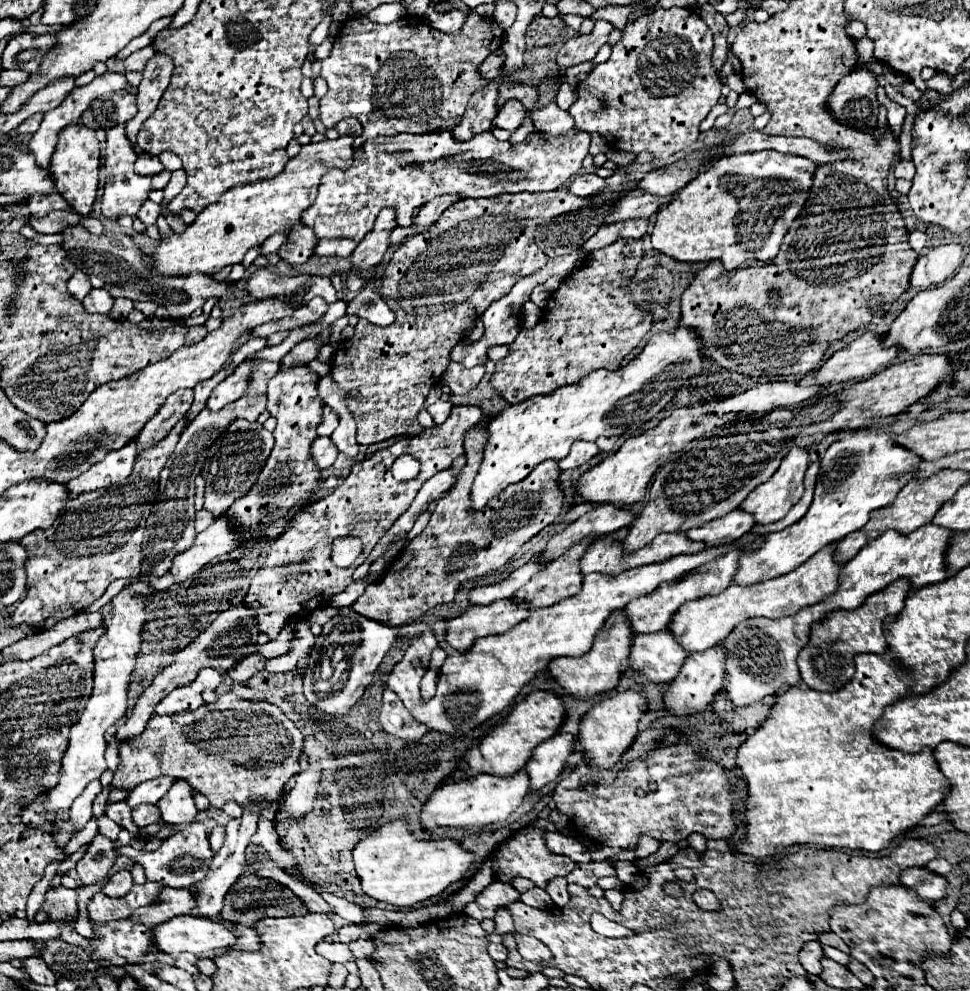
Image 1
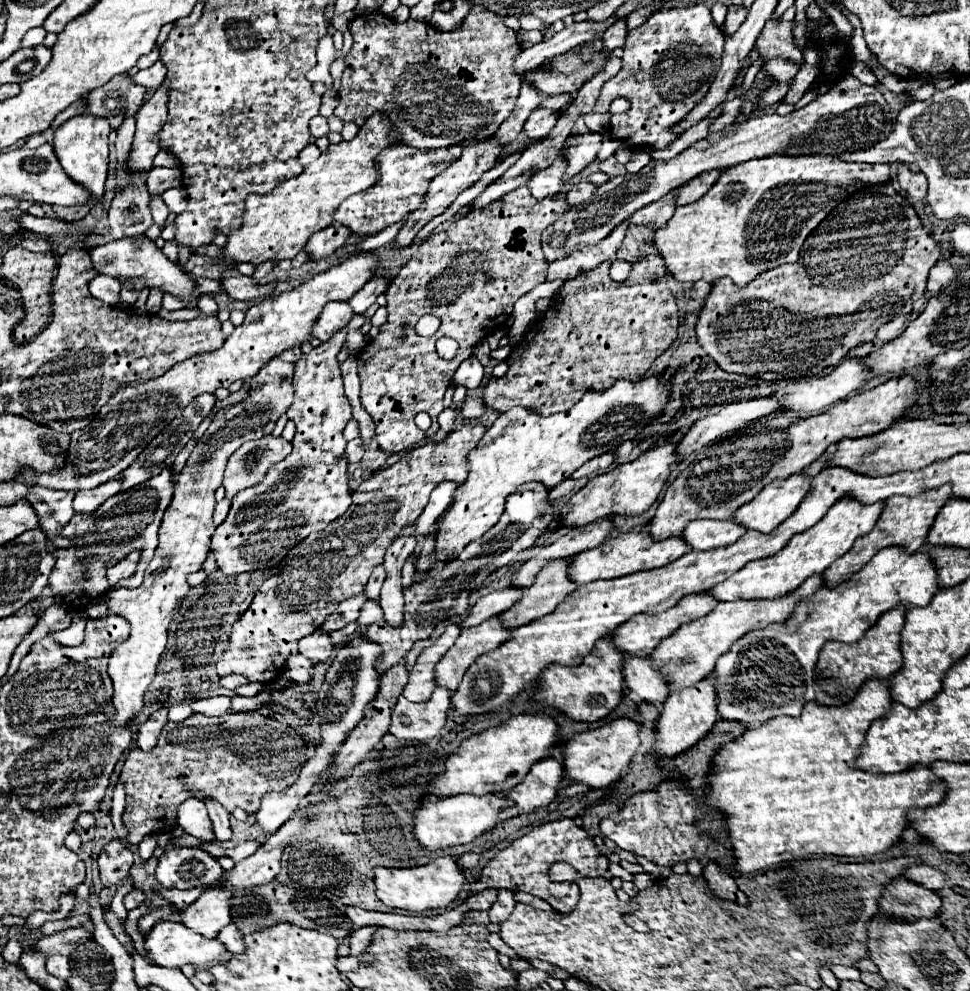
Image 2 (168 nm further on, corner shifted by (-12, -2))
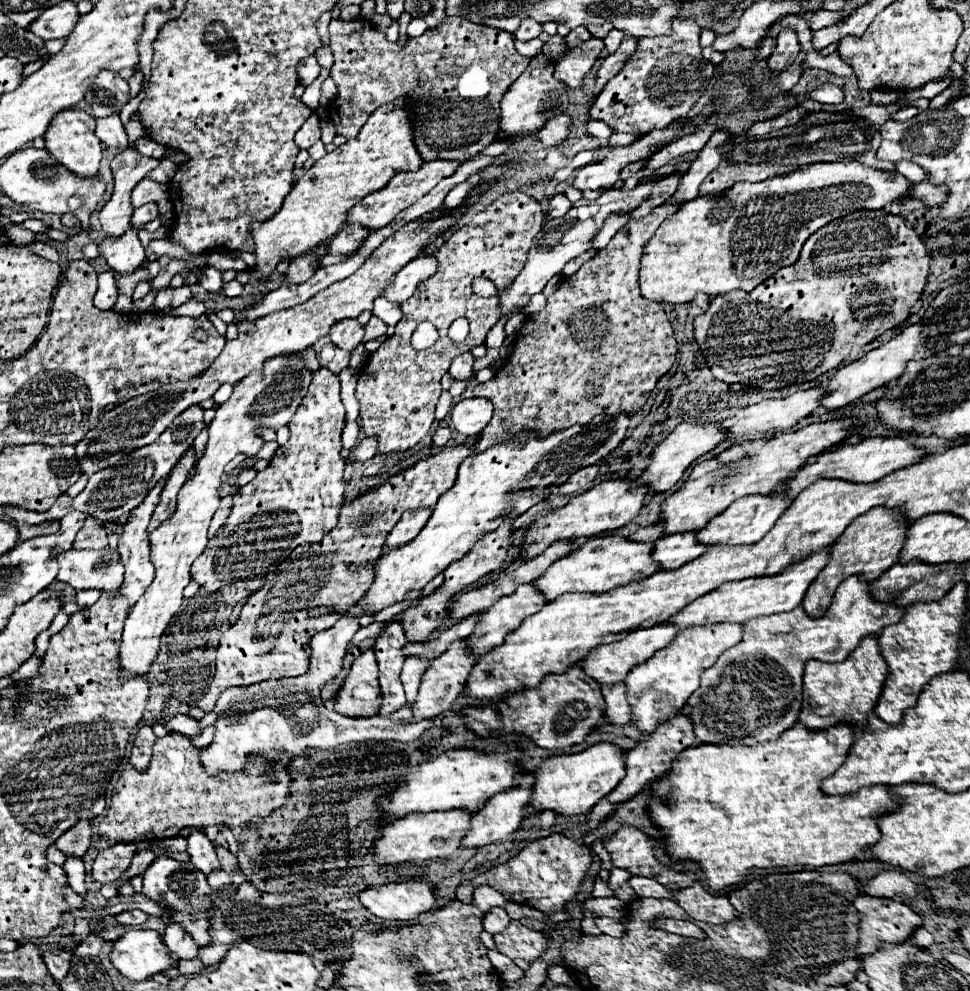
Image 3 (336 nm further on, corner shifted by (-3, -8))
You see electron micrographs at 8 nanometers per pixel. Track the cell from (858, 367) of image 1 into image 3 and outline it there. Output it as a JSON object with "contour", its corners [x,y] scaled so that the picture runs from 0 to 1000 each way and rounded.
{"contour":[[[842,388],[842,391],[836,391],[832,395],[820,395],[811,401],[805,401],[805,403],[787,403],[778,409],[772,409],[768,413],[762,413],[760,419],[756,421],[749,421],[743,431],[747,431],[752,435],[749,441],[756,441],[756,443],[762,443],[766,439],[789,439],[789,437],[795,437],[795,435],[813,435],[818,433],[820,427],[824,427],[826,423],[834,421],[838,415],[842,415],[846,411],[846,403],[851,401],[851,391]]]}

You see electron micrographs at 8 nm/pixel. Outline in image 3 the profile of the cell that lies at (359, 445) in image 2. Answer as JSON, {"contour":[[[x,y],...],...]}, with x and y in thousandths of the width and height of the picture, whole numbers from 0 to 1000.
{"contour":[[[376,441],[364,453],[364,463],[366,465],[378,465],[378,463],[382,463],[387,459],[389,459],[389,445],[387,445],[387,441]]]}

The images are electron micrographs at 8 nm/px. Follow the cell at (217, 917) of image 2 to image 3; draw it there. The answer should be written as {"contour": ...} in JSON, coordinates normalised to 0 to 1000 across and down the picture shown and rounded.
{"contour":[[[174,931],[172,933],[168,950],[182,968],[197,968],[207,960],[203,956],[203,952],[199,952],[199,946],[185,931]]]}

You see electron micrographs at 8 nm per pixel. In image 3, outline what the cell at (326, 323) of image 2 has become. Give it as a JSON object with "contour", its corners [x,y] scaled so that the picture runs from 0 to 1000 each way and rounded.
{"contour":[[[352,322],[352,326],[343,328],[339,332],[339,342],[356,354],[362,354],[374,344],[374,330],[368,326],[368,322]]]}

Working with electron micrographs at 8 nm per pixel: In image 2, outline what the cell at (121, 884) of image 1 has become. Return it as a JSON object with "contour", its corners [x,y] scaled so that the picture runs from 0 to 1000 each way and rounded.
{"contour":[[[136,897],[136,899],[128,905],[128,913],[130,913],[130,917],[132,917],[132,919],[136,919],[136,917],[144,915],[146,911],[148,911],[148,901],[146,901],[146,899],[142,899],[142,897]]]}

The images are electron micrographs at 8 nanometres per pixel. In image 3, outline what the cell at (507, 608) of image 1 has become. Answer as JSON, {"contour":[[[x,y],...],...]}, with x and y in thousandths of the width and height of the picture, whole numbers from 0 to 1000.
{"contour":[[[475,645],[475,647],[467,649],[467,651],[463,651],[463,655],[459,659],[455,659],[451,665],[446,665],[442,675],[434,683],[432,701],[430,701],[430,707],[424,713],[428,726],[446,726],[446,724],[455,721],[457,717],[461,717],[465,713],[465,709],[479,695],[481,681],[484,681],[484,677],[486,677],[486,673],[490,669],[492,669],[492,661],[486,659],[481,645]]]}

